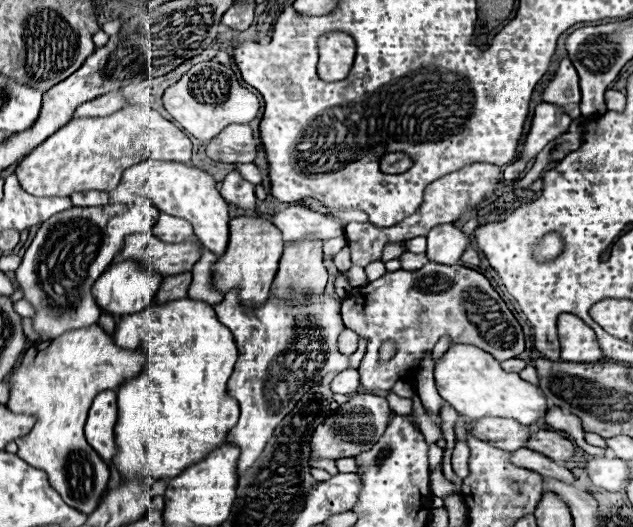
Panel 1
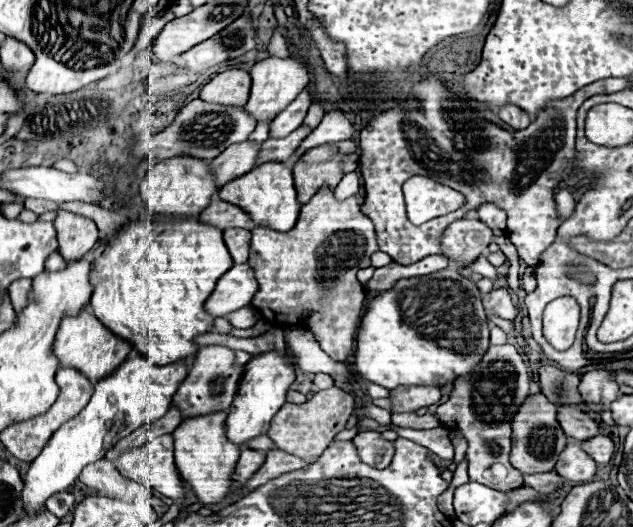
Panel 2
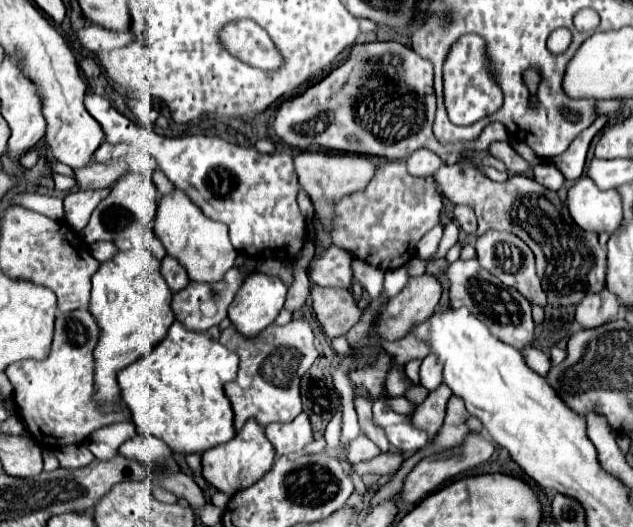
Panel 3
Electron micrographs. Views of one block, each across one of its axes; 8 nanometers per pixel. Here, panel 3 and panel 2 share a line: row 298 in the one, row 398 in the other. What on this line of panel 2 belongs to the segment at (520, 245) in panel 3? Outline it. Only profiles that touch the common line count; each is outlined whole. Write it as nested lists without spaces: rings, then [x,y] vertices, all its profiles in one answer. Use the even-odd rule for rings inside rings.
[[[530,394],[512,420],[512,452],[510,462],[522,474],[552,472],[560,452],[566,448],[566,436],[556,420],[558,408],[546,400],[544,394]]]

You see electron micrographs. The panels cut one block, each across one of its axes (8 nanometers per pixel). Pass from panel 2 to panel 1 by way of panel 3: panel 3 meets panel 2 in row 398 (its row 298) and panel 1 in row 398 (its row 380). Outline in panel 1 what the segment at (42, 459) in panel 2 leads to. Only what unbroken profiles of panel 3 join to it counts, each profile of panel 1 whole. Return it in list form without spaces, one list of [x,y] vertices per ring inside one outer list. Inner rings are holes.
[[[106,390],[94,398],[86,420],[86,440],[106,462],[110,462],[112,456],[116,454],[114,426],[116,426],[116,392]]]

